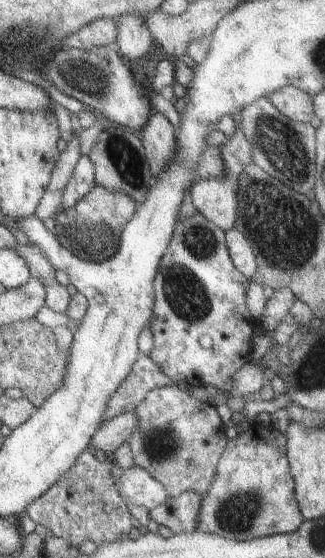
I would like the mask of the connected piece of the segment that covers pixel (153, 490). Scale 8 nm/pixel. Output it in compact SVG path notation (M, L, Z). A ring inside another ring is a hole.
M140 467L123 469L119 482L114 483L127 506L144 506L151 511L169 498L163 484L159 484Z

